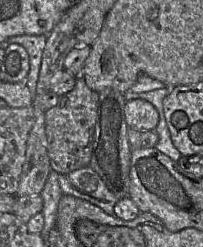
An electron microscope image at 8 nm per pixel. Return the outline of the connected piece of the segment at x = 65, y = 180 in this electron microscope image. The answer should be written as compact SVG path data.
M90 166L68 174L60 174L59 183L63 194L87 200L106 213L115 215L114 206L118 201L117 197Z

